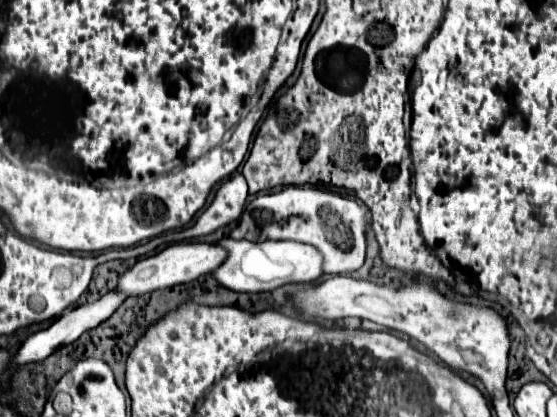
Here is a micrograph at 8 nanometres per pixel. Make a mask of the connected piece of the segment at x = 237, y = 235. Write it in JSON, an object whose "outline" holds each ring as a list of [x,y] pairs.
{"outline":[[[290,185],[253,196],[239,224],[229,234],[235,240],[295,240],[315,246],[323,254],[325,274],[349,274],[363,266],[366,257],[365,214],[355,198],[309,186]]]}

